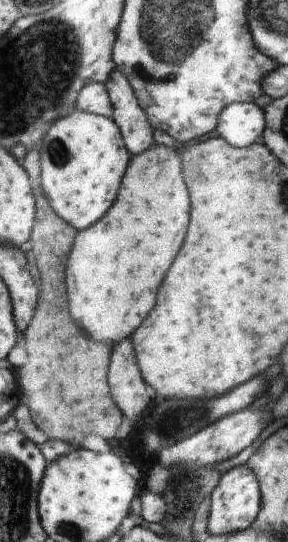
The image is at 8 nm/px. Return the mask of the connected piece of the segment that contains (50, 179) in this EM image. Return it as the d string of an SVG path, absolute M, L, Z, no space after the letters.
M75 108L48 130L50 138L39 148L43 190L53 209L78 232L96 224L108 212L130 162L121 129L114 121Z

